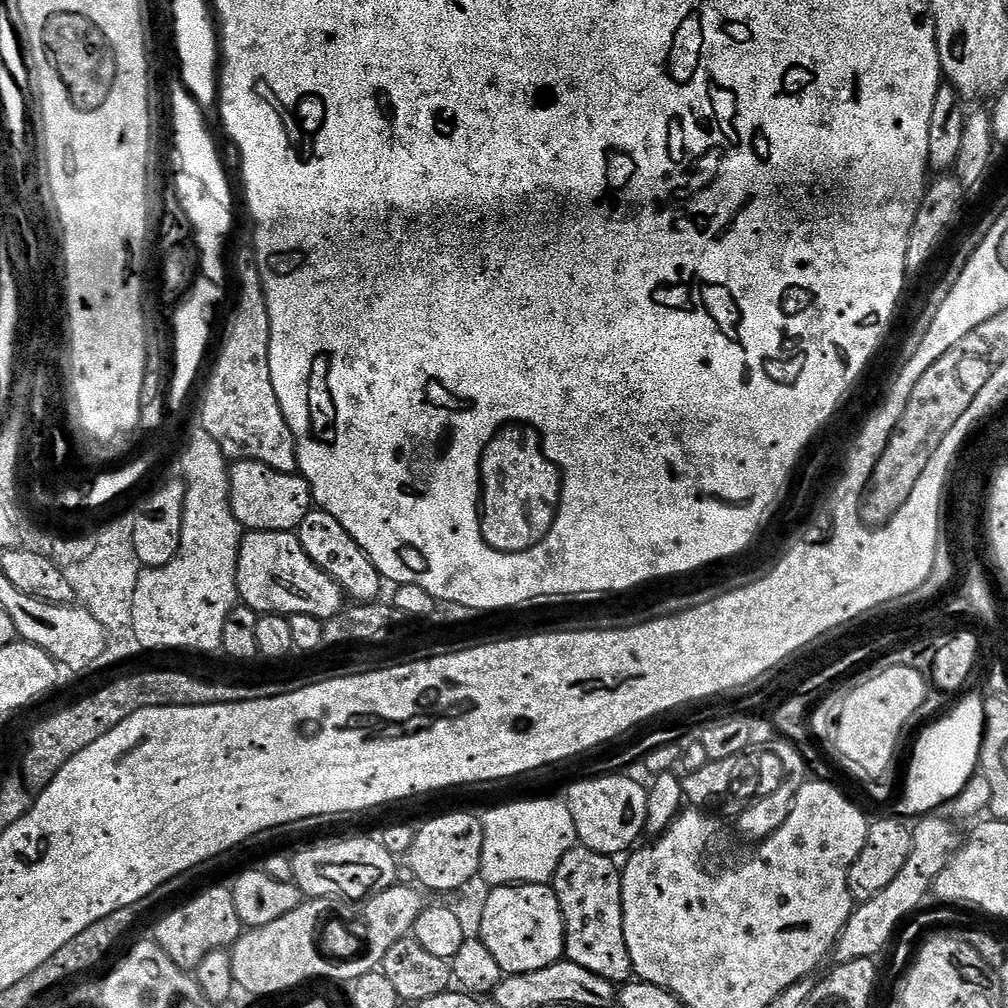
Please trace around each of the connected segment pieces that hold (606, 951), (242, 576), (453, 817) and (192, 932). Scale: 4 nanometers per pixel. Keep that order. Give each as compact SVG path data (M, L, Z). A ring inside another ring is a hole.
M583 846L569 850L558 862L550 886L556 891L564 919L564 954L567 960L617 986L633 979L630 954L622 930L622 872L610 856Z
M245 531L236 567L236 590L247 608L274 616L310 614L310 618L325 621L337 616L346 604L338 582L308 557L296 532Z
M448 812L445 816L436 816L433 820L426 821L421 828L417 827L412 837L412 845L406 849L406 861L408 860L408 868L413 876L411 879L429 893L430 891L456 892L459 888L466 887L472 879L475 881L480 874L480 859L482 858L480 821L479 815L471 816L468 812Z
M224 887L212 888L186 901L181 908L166 913L156 924L154 939L178 967L195 970L212 950L231 949L241 935L242 925L238 910L234 910L234 898L231 891Z

